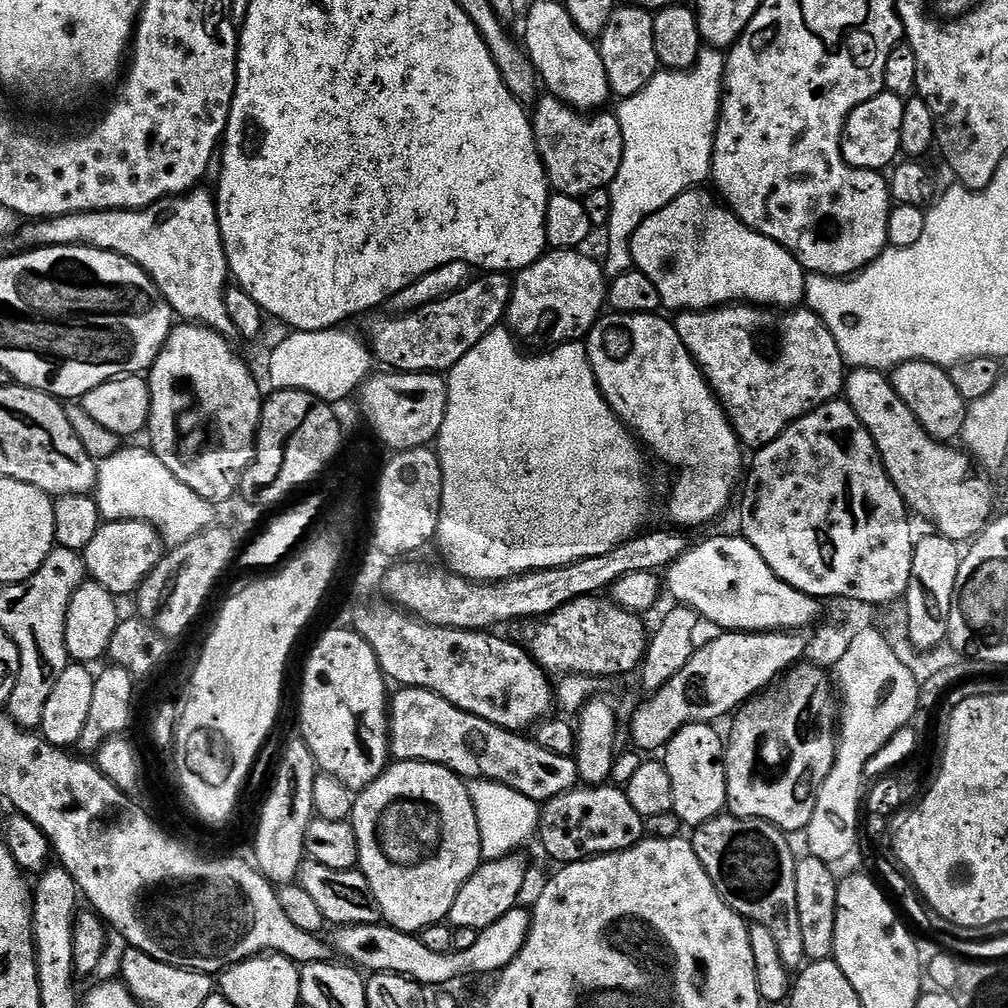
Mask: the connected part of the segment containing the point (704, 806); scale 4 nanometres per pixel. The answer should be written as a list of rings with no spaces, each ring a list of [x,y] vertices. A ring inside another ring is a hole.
[[[712,724],[679,725],[671,733],[662,752],[662,762],[670,774],[670,782],[674,782],[674,806],[671,815],[677,816],[688,830],[695,830],[710,822],[728,806],[726,740],[714,729]]]

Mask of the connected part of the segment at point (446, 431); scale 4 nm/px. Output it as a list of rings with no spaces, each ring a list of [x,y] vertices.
[[[496,327],[458,361],[446,376],[448,409],[438,437],[438,455],[442,470],[442,506],[436,540],[444,547],[444,556],[452,567],[449,569],[455,575],[473,582],[505,580],[511,576],[521,576],[524,572],[557,568],[563,564],[573,564],[582,558],[606,554],[637,535],[645,527],[644,519],[648,516],[648,484],[644,481],[645,449],[628,425],[616,417],[616,411],[601,394],[594,378],[594,370],[588,361],[587,347],[580,342],[569,342],[557,344],[551,350],[544,350],[539,354],[528,354],[532,356],[523,356],[519,347],[521,348],[521,345],[507,327]]]

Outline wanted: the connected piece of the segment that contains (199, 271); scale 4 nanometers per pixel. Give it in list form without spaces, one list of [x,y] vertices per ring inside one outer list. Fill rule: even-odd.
[[[197,186],[182,196],[167,196],[148,208],[79,212],[53,220],[33,220],[25,225],[24,240],[29,249],[53,248],[59,244],[83,244],[85,248],[97,248],[118,254],[137,264],[155,282],[166,302],[170,302],[173,313],[181,321],[203,324],[205,328],[212,328],[229,338],[236,336],[236,327],[234,322],[230,322],[224,297],[230,284],[230,273],[216,213],[216,198],[211,191],[207,192],[204,186]]]

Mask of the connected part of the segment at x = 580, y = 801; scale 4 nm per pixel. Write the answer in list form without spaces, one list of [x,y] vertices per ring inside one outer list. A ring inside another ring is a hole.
[[[577,786],[572,791],[554,797],[541,807],[538,841],[544,847],[544,852],[552,860],[557,860],[557,865],[573,864],[590,860],[593,856],[605,856],[608,852],[621,852],[645,839],[645,817],[630,806],[627,791],[620,786]]]

